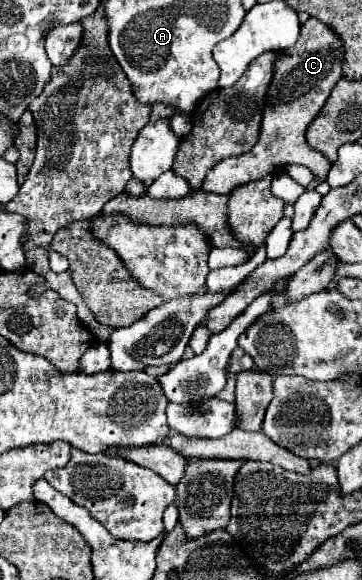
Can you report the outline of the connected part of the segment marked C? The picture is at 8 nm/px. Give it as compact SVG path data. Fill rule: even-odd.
M309 17L307 23L301 25L297 43L285 51L279 51L277 59L273 61L273 77L267 89L259 141L247 155L223 159L213 169L209 169L201 189L209 193L231 193L245 183L279 173L279 169L285 171L289 165L303 165L313 173L315 181L325 181L331 163L325 159L325 155L313 151L307 145L305 129L325 105L333 85L341 79L341 63L343 51L341 43L337 43L337 35L333 35L333 31L329 31L329 27L325 27L319 19Z

